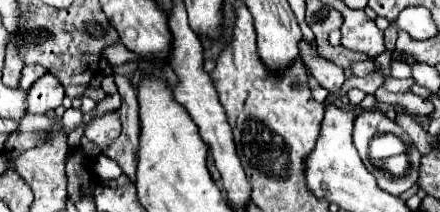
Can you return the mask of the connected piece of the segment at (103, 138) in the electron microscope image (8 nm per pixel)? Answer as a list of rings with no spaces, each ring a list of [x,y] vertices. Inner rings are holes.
[[[109,112],[105,116],[99,116],[91,120],[85,128],[85,136],[99,148],[107,148],[107,144],[111,144],[111,140],[115,140],[119,134],[121,134],[119,112]]]

